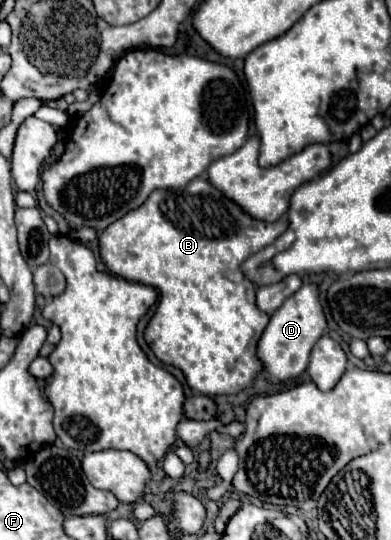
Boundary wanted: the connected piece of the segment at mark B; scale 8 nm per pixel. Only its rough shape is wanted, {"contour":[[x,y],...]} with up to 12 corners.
{"contour":[[199,176],[103,230],[113,276],[161,298],[145,342],[237,394],[269,316],[241,272],[261,222]]}

